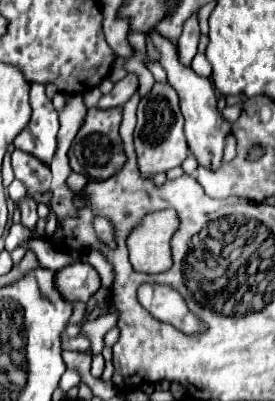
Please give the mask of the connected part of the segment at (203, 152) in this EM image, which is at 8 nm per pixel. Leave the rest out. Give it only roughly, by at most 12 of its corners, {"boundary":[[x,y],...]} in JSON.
{"boundary":[[150,28],[168,82],[180,96],[190,152],[222,162],[232,124],[216,108],[210,80],[178,60],[178,48]]}

